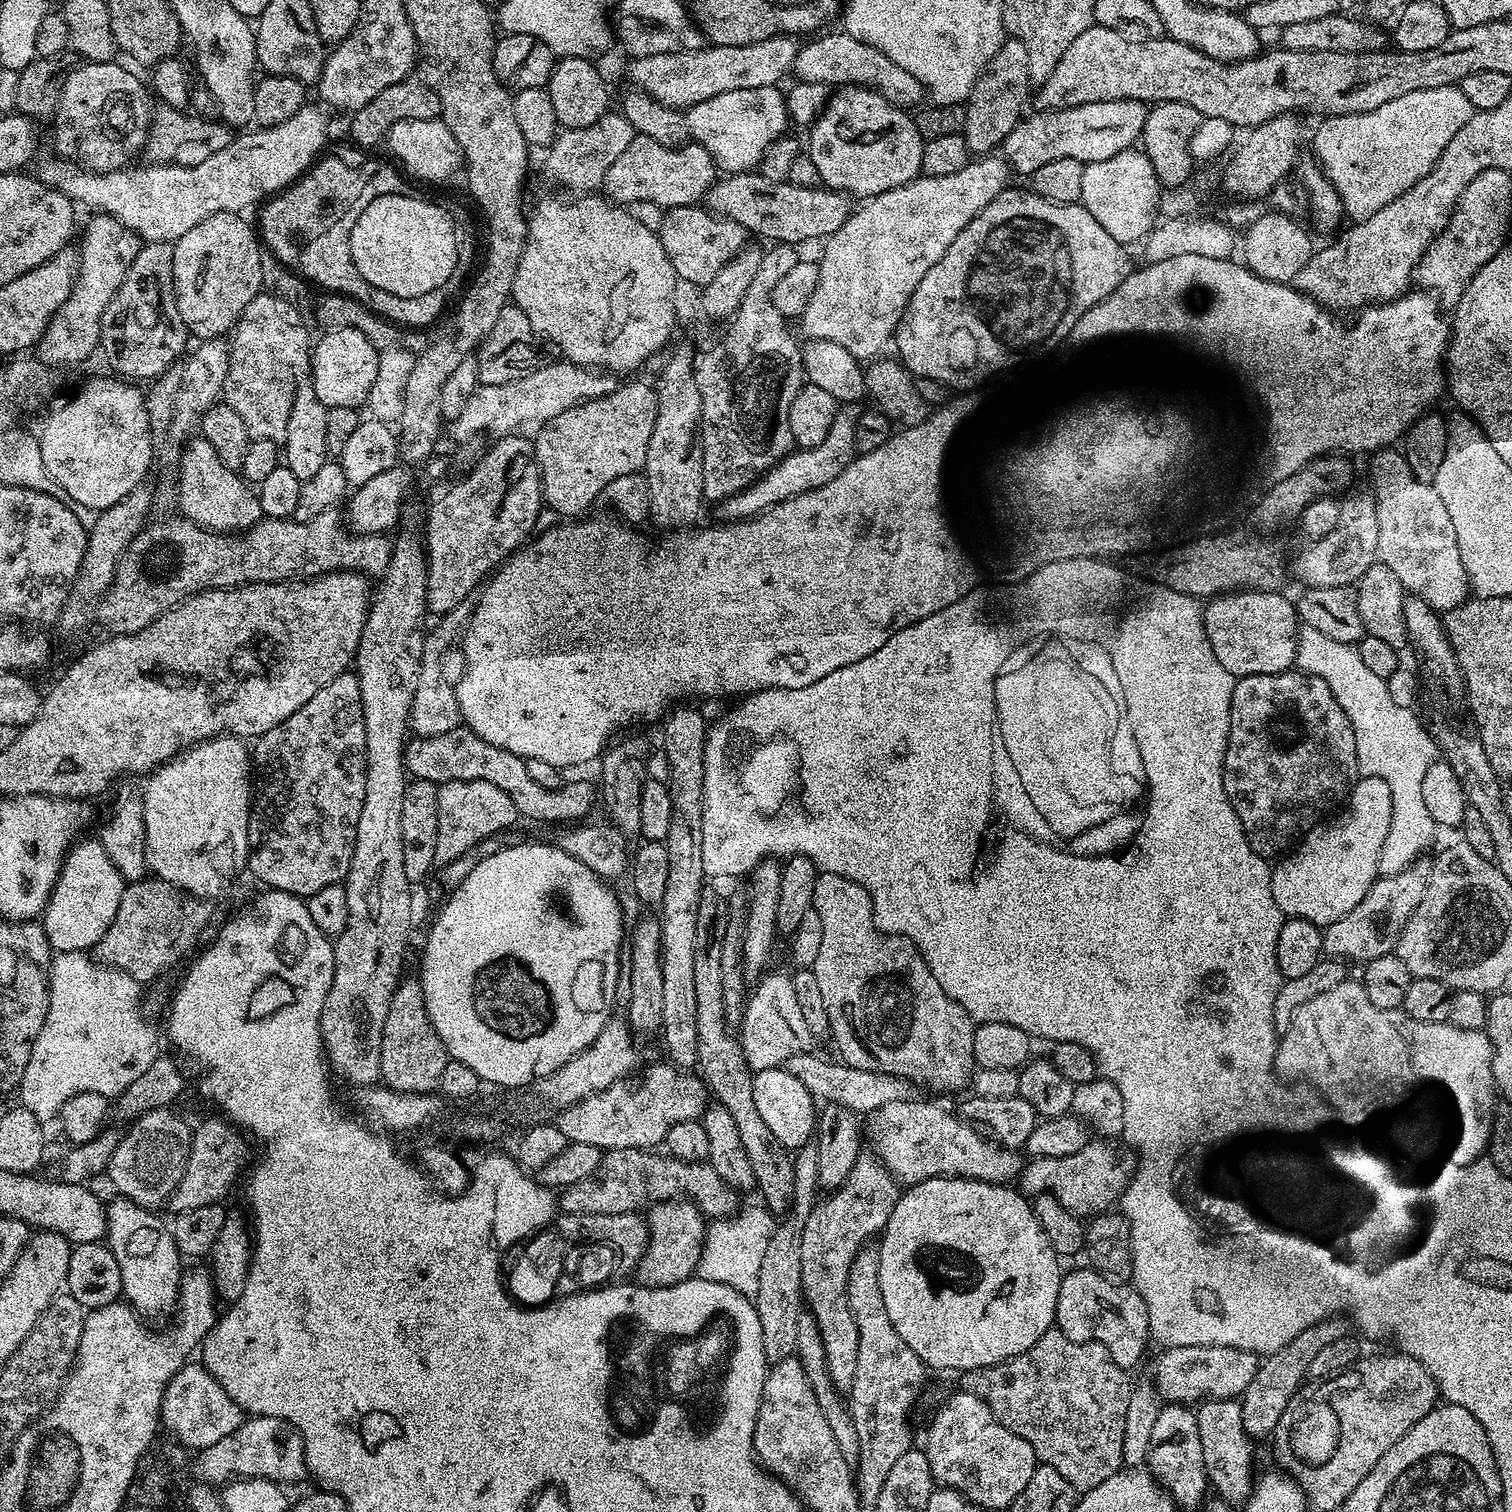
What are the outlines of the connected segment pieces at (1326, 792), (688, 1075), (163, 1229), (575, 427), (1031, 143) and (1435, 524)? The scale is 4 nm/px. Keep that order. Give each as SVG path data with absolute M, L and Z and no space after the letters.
M1289 670L1237 679L1224 755L1224 795L1234 806L1254 854L1273 858L1287 853L1327 812L1335 813L1347 801L1360 775L1350 718L1322 678Z
M671 1062L663 1063L652 1064L645 1072L637 1071L635 1074L623 1076L618 1082L606 1086L606 1090L590 1094L590 1098L582 1098L582 1102L574 1102L568 1108L559 1109L557 1116L560 1117L555 1117L554 1120L556 1127L562 1130L562 1134L569 1142L586 1142L586 1146L594 1146L601 1150L609 1148L652 1150L663 1145L670 1126L678 1126L678 1122L687 1120L700 1120L710 1103L710 1093L699 1075L678 1068Z
M108 1200L108 1234L106 1243L111 1248L122 1270L122 1296L141 1317L164 1316L175 1309L180 1299L182 1257L176 1249L169 1225L163 1224L155 1211L143 1208L133 1200Z
M636 380L633 384L621 383L602 398L587 400L570 410L562 410L558 418L550 418L534 437L543 503L547 507L549 504L560 518L587 513L584 511L599 501L602 490L614 478L643 469L655 417L655 387Z
M1107 100L1106 102L1090 102L1089 104L1072 105L1069 108L1049 108L1033 111L1033 116L1025 115L1010 130L1002 145L1002 155L1008 161L1013 173L1021 172L1024 178L1031 177L1038 166L1046 162L1055 162L1057 158L1078 158L1083 164L1106 162L1106 158L1114 158L1114 154L1127 152L1132 144L1141 139L1149 105L1143 100Z
M1389 446L1381 448L1371 457L1372 485L1370 491L1376 500L1378 514L1378 550L1379 563L1390 566L1402 582L1405 593L1422 598L1438 613L1446 613L1464 603L1470 596L1470 585L1466 566L1462 566L1462 554L1458 550L1458 534L1454 534L1454 521L1442 502L1442 494L1433 485L1418 482L1414 470L1406 462L1403 451Z

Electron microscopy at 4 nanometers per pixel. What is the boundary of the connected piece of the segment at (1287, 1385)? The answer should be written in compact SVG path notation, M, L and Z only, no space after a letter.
M1340 1318L1326 1320L1323 1324L1315 1324L1310 1326L1310 1330L1302 1330L1302 1334L1294 1338L1294 1342L1286 1342L1282 1350L1267 1353L1261 1359L1258 1374L1254 1374L1250 1386L1246 1386L1244 1395L1239 1397L1242 1426L1249 1438L1259 1442L1259 1440L1267 1441L1271 1437L1278 1426L1278 1418L1282 1418L1286 1406L1290 1406L1290 1398L1294 1398L1296 1391L1309 1379L1310 1362L1330 1342L1347 1337L1350 1332L1350 1328L1348 1330L1347 1327L1349 1328L1349 1325Z

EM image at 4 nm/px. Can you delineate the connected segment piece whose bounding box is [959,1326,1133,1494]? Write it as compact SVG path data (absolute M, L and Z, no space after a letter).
M1053 1326L1049 1328L1047 1334L1038 1338L1038 1342L1034 1342L1034 1346L1030 1346L1028 1352L1018 1354L1009 1360L1003 1360L1001 1364L991 1364L985 1368L969 1368L961 1376L964 1377L961 1378L959 1387L965 1392L982 1398L982 1402L986 1402L986 1406L990 1406L994 1418L998 1418L998 1422L1002 1422L1002 1426L1006 1426L1006 1430L1026 1438L1026 1442L1030 1442L1030 1446L1034 1450L1037 1461L1040 1464L1054 1466L1054 1470L1058 1470L1058 1474L1062 1474L1062 1478L1066 1478L1066 1482L1070 1482L1070 1486L1074 1486L1077 1493L1083 1494L1094 1490L1094 1486L1106 1482L1106 1478L1110 1478L1114 1473L1125 1467L1122 1458L1122 1438L1126 1434L1126 1406L1130 1406L1133 1381L1128 1380L1129 1373L1120 1368L1118 1362L1114 1362L1114 1358L1110 1358L1110 1350L1106 1350L1106 1346L1102 1346L1093 1340L1085 1344L1079 1344L1070 1338L1066 1338L1066 1334L1062 1334L1059 1328Z

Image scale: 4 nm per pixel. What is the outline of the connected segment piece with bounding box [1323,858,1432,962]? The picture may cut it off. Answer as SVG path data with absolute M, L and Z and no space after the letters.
M1417 859L1415 864L1411 864L1409 868L1404 868L1398 874L1380 876L1376 879L1370 886L1366 898L1362 898L1362 902L1358 902L1358 906L1354 906L1354 910L1350 910L1350 914L1346 914L1346 918L1338 918L1338 922L1329 924L1323 929L1324 952L1329 957L1343 958L1348 962L1353 962L1352 960L1367 962L1374 958L1382 958L1388 952L1395 952L1396 943L1410 918L1410 914L1414 914L1418 902L1422 902L1422 894L1426 894L1428 876L1432 872L1432 860L1424 859Z

